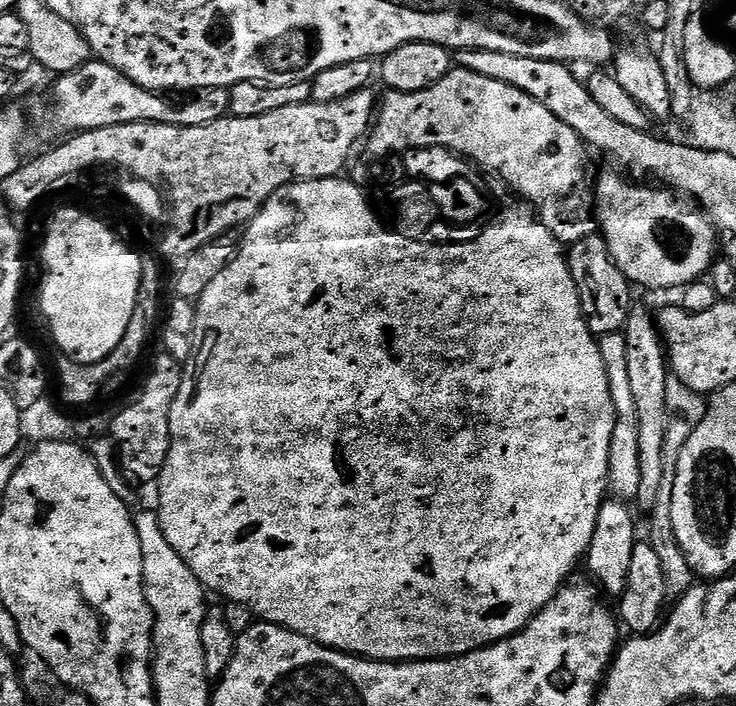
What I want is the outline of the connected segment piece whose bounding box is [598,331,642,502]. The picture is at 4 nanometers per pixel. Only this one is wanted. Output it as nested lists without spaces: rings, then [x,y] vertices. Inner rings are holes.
[[[623,331],[611,332],[599,337],[602,362],[606,362],[606,370],[612,387],[612,397],[616,407],[616,425],[608,463],[608,486],[613,497],[625,502],[632,502],[640,495],[642,482],[642,462],[638,446],[638,406],[634,406],[634,390],[630,386],[628,360],[626,358],[626,338]]]

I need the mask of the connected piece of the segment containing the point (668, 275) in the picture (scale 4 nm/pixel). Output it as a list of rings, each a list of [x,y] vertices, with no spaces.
[[[619,171],[604,172],[600,177],[594,180],[594,220],[598,225],[599,235],[604,237],[608,253],[612,255],[613,262],[618,266],[618,270],[622,270],[622,274],[628,280],[629,284],[644,288],[676,288],[683,289],[686,284],[693,284],[694,281],[701,279],[711,269],[714,263],[714,255],[718,248],[716,233],[707,219],[687,199],[681,198],[677,193],[671,190],[665,190],[660,186],[637,186],[631,179],[625,178]]]

